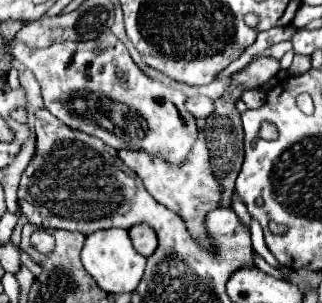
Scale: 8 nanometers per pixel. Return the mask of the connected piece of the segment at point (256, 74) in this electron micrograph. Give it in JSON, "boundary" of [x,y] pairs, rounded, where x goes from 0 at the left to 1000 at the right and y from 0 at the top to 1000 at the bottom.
{"boundary":[[[807,188],[801,201],[789,201],[758,234],[727,241],[720,281],[714,281],[708,300],[720,300],[720,287],[733,287],[733,281],[758,281],[764,294],[814,287],[826,267],[839,267],[845,254],[857,254],[863,234],[870,234],[870,208],[857,195],[845,195],[845,188]]]}

